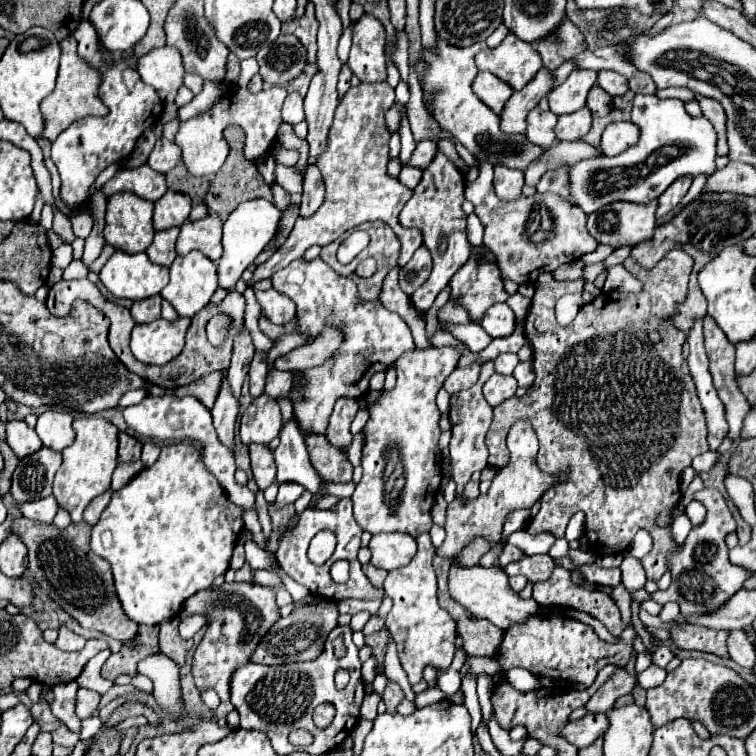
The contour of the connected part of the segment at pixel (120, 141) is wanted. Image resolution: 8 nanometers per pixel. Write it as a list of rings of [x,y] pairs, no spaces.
[[[82,20],[80,26],[72,34],[78,40],[78,54],[86,62],[92,62],[102,72],[102,86],[100,86],[100,98],[110,108],[110,112],[104,118],[92,118],[86,116],[74,124],[70,124],[54,142],[52,142],[52,162],[58,168],[62,186],[60,186],[60,198],[66,206],[78,208],[90,200],[90,188],[100,176],[100,172],[110,166],[112,162],[126,158],[132,150],[140,134],[152,126],[164,108],[162,100],[158,98],[156,90],[152,86],[146,86],[138,72],[128,68],[124,60],[116,60],[110,68],[104,66],[96,46],[96,30],[88,20]]]

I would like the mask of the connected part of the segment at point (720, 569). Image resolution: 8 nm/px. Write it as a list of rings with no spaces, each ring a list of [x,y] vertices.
[[[704,488],[698,494],[698,500],[708,508],[708,514],[702,526],[694,526],[690,530],[682,552],[670,558],[670,574],[672,574],[670,588],[658,590],[653,594],[647,593],[644,588],[632,592],[634,600],[638,603],[648,599],[658,604],[678,602],[680,614],[684,620],[688,618],[688,614],[708,614],[710,610],[718,610],[718,606],[722,606],[722,602],[728,602],[742,588],[744,580],[750,576],[746,574],[746,570],[742,570],[742,566],[734,566],[728,560],[728,546],[724,542],[724,536],[736,530],[736,522],[722,494],[718,490]]]

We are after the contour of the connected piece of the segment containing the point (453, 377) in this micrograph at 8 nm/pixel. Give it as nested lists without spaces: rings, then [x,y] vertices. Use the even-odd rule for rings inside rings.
[[[472,364],[468,368],[458,368],[446,378],[444,388],[448,390],[448,394],[460,392],[464,388],[470,388],[478,380],[478,374],[480,374],[480,364]]]

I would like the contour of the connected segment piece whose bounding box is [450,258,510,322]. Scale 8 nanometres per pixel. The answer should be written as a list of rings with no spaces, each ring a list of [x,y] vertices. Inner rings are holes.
[[[484,258],[480,264],[468,260],[452,276],[450,288],[450,296],[466,306],[474,322],[478,322],[492,304],[506,302],[510,298],[510,294],[502,286],[500,270],[494,264],[488,264]]]

